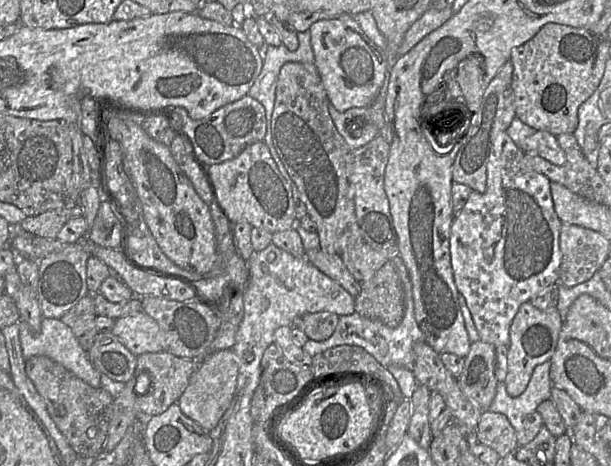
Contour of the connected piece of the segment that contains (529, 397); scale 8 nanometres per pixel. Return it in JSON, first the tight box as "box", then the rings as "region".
{"box":[488,361,551,431],"region":[[[550,361],[537,365],[526,390],[517,397],[507,393],[504,382],[498,382],[496,396],[488,410],[505,415],[515,430],[520,431],[525,418],[551,397],[550,366]]]}

